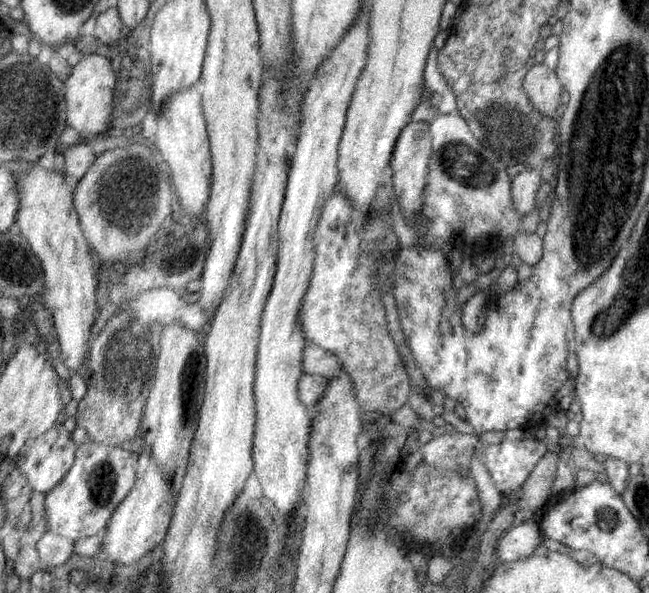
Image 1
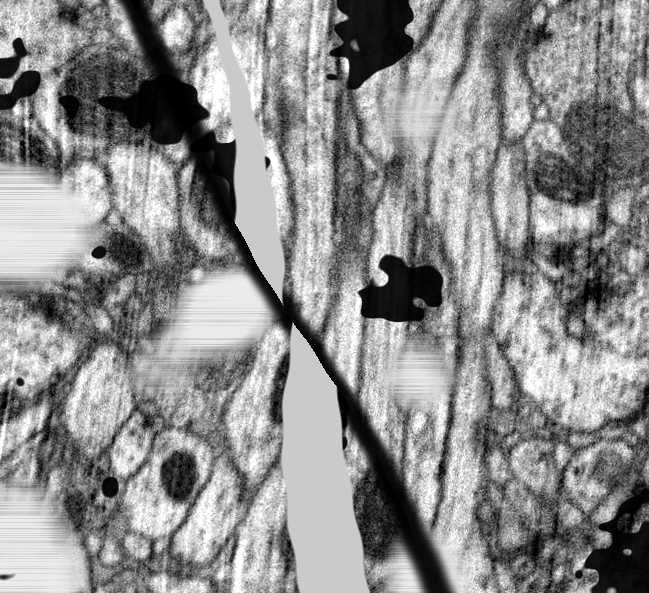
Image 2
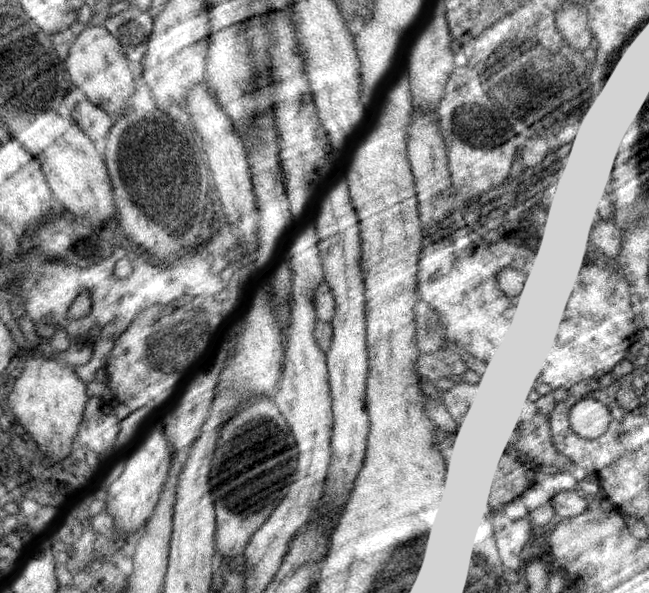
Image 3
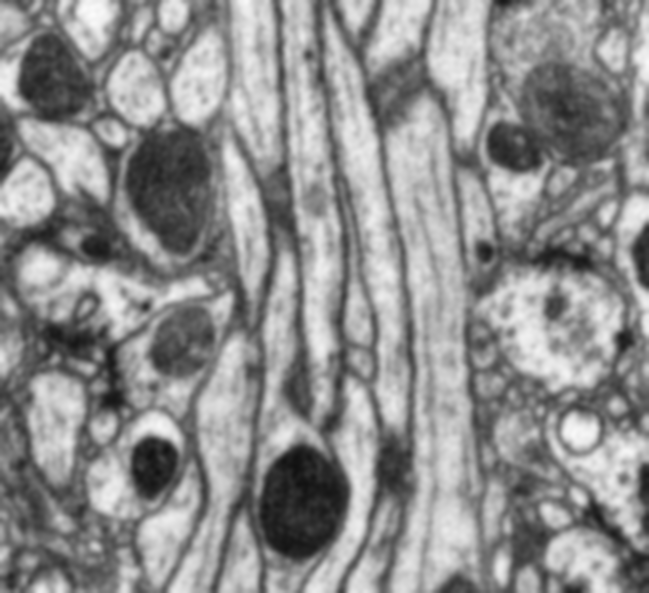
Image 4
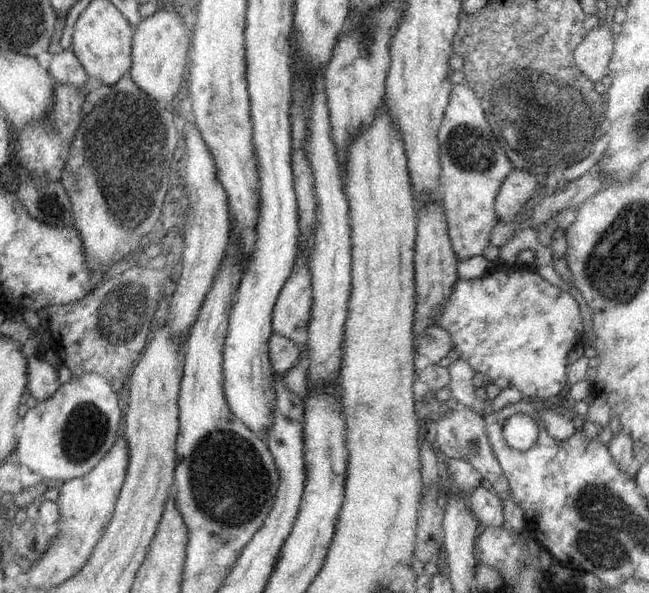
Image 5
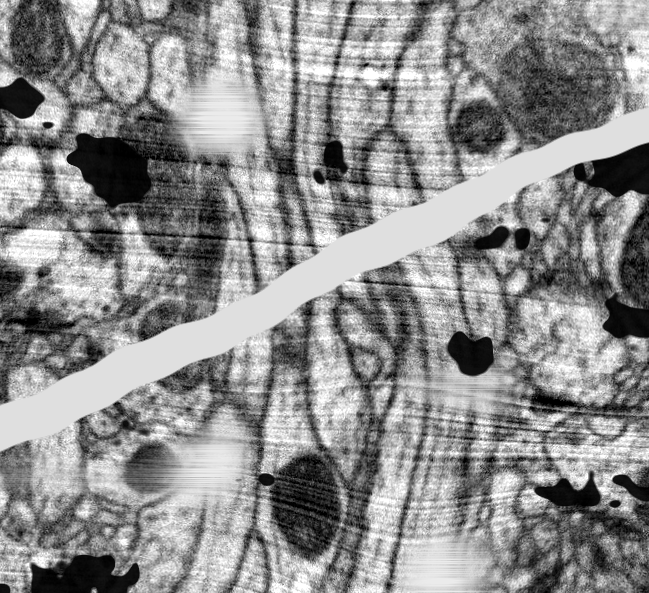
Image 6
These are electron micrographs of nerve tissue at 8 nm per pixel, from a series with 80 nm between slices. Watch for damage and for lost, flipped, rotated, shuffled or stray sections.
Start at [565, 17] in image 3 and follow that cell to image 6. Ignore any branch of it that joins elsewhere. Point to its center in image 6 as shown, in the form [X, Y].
[600, 11]

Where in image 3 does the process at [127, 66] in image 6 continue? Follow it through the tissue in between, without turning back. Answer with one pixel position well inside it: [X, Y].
[98, 67]

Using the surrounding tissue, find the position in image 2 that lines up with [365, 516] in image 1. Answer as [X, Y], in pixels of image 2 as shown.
[448, 525]

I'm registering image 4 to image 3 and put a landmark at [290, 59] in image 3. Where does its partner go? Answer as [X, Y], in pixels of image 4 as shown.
[302, 64]

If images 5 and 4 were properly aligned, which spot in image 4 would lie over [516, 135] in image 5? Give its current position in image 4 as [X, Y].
[552, 130]

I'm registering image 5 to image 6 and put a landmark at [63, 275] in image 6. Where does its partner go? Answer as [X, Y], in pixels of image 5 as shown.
[16, 255]

